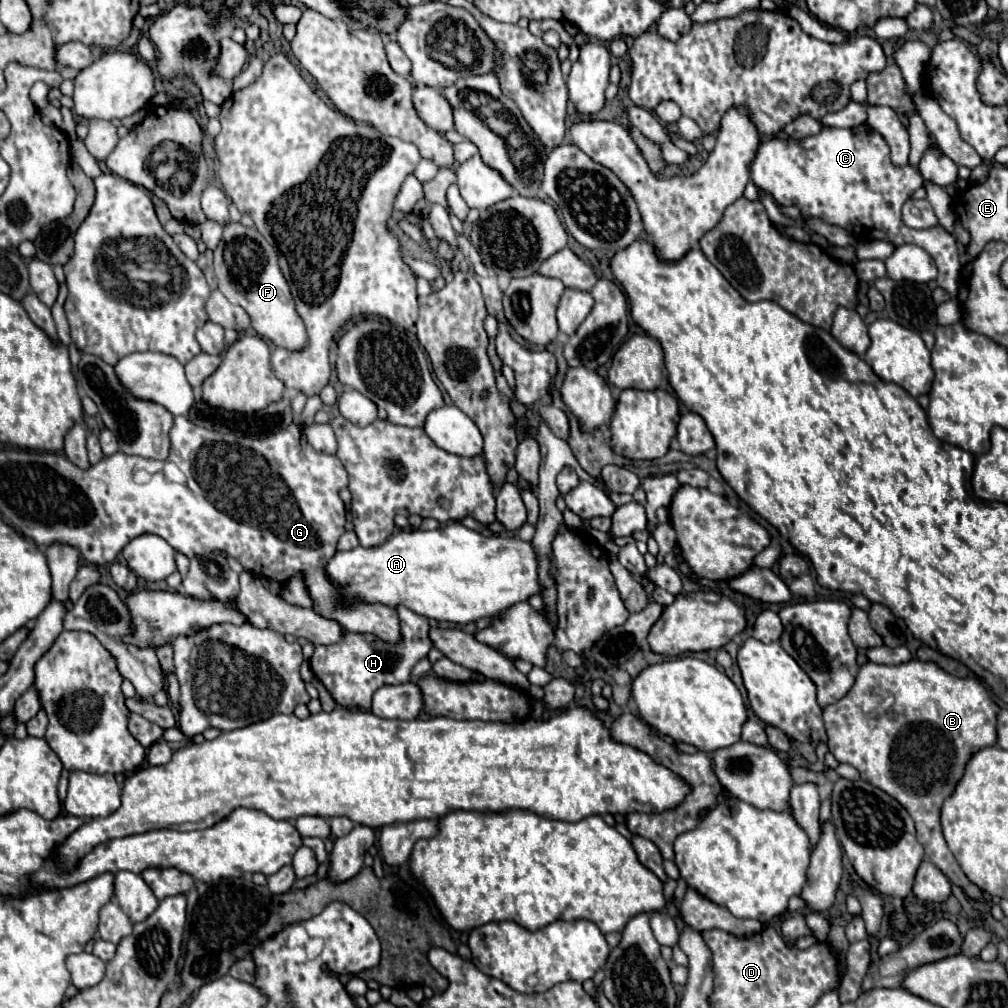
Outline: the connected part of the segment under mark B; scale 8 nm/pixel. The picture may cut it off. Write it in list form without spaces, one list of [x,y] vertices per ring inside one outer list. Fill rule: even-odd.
[[[917,658],[894,667],[868,661],[860,667],[846,699],[824,709],[828,747],[836,761],[856,767],[864,781],[892,795],[912,815],[918,841],[924,847],[924,859],[962,887],[972,901],[982,901],[984,893],[968,881],[950,853],[940,827],[940,809],[962,779],[972,751],[976,753],[978,749],[996,745],[998,711],[1000,707],[990,699],[978,679],[954,677],[936,663],[924,663]],[[874,687],[896,697],[894,707],[880,719],[868,719],[862,713],[860,699],[870,697],[870,689]]]

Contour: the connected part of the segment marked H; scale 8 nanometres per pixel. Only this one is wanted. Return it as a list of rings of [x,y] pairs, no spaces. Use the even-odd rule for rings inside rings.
[[[396,607],[400,619],[402,641],[384,643],[376,641],[376,635],[360,635],[344,631],[340,641],[332,645],[316,645],[314,655],[310,659],[312,673],[324,683],[334,701],[342,707],[358,707],[362,711],[370,709],[372,693],[382,685],[400,685],[410,677],[412,667],[428,655],[432,649],[432,641],[428,639],[428,619],[408,611],[406,607]]]

